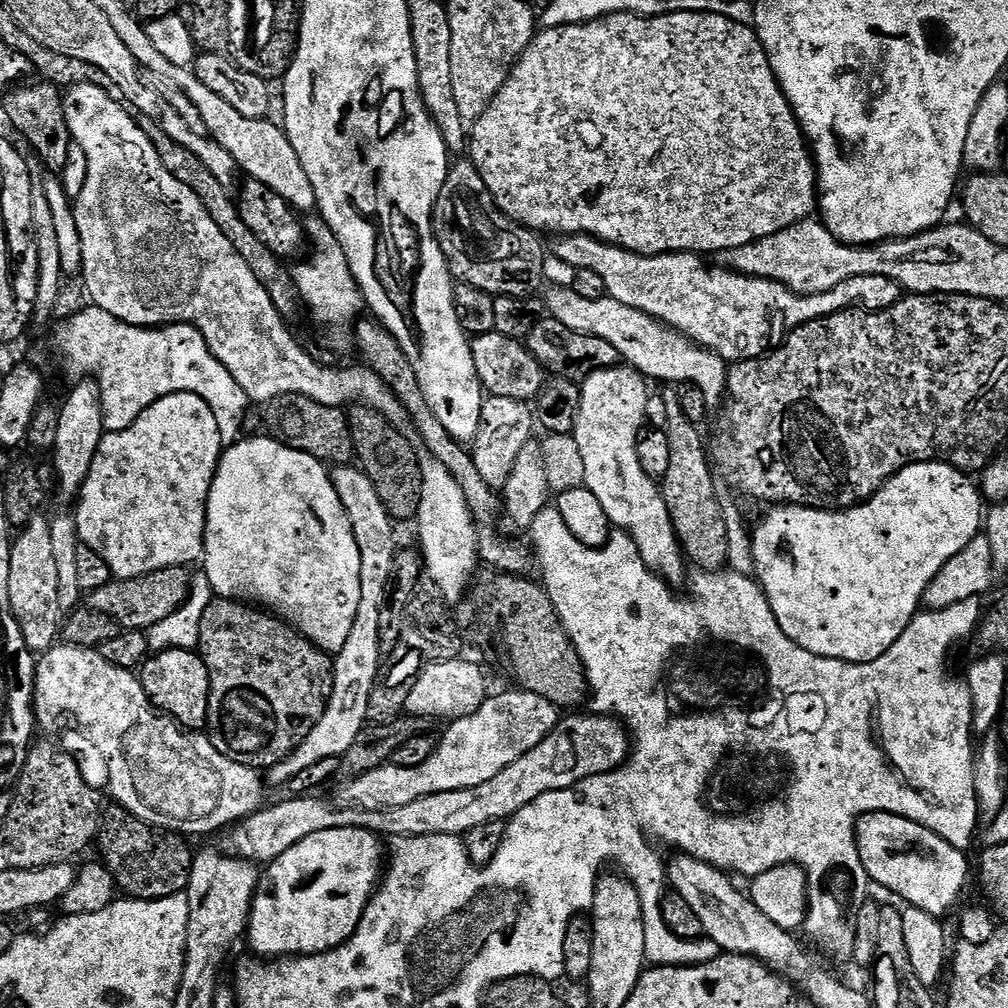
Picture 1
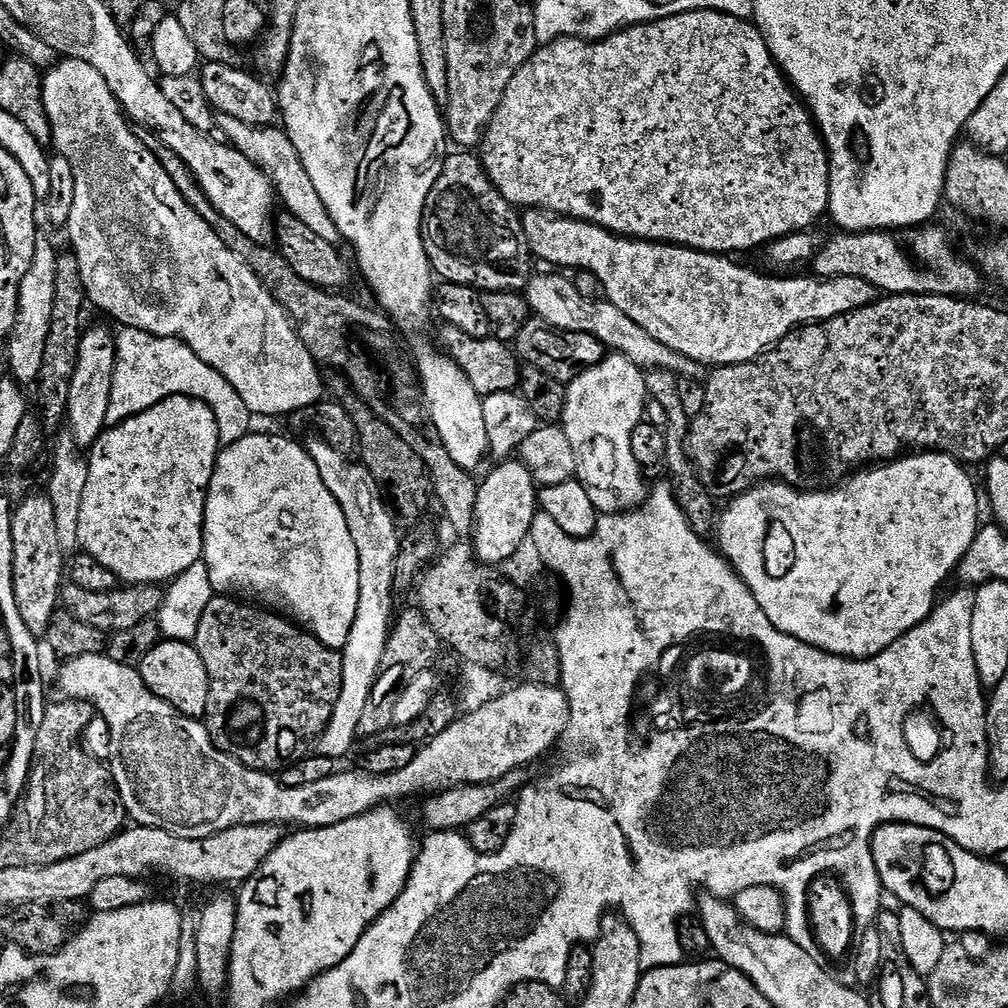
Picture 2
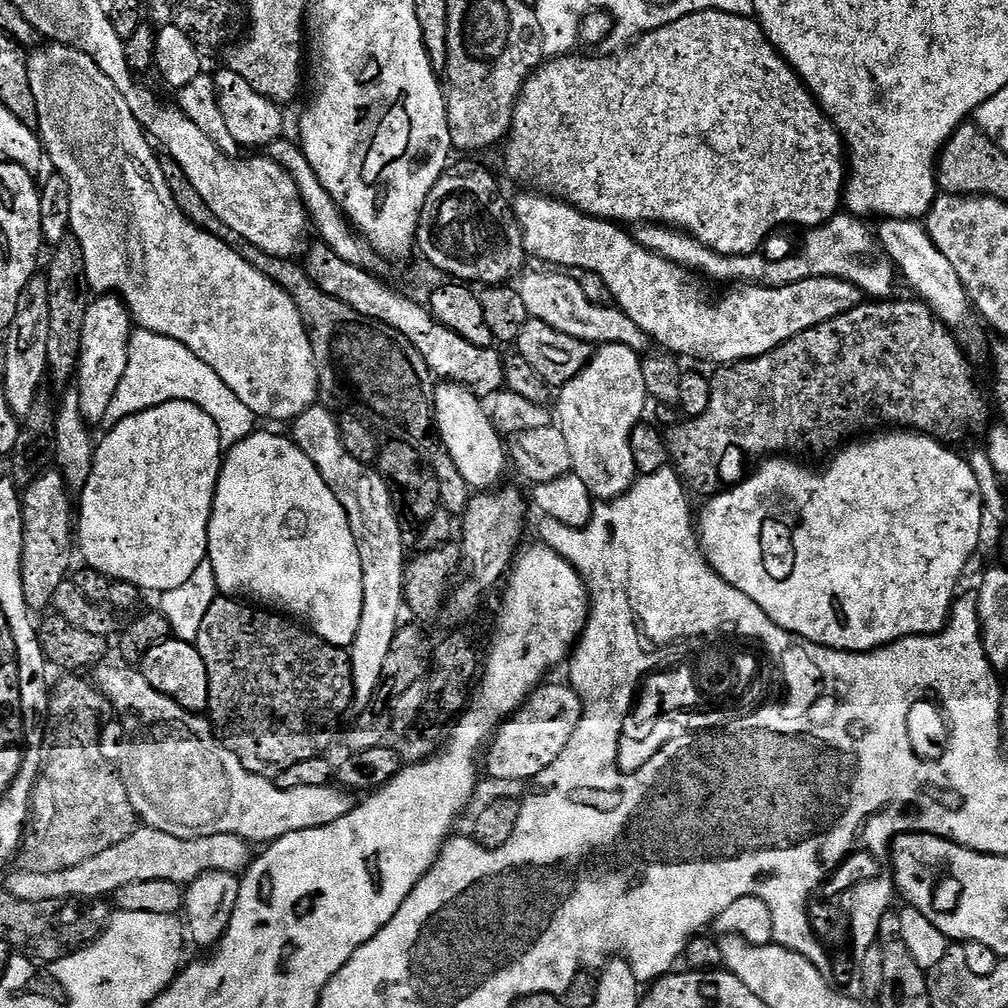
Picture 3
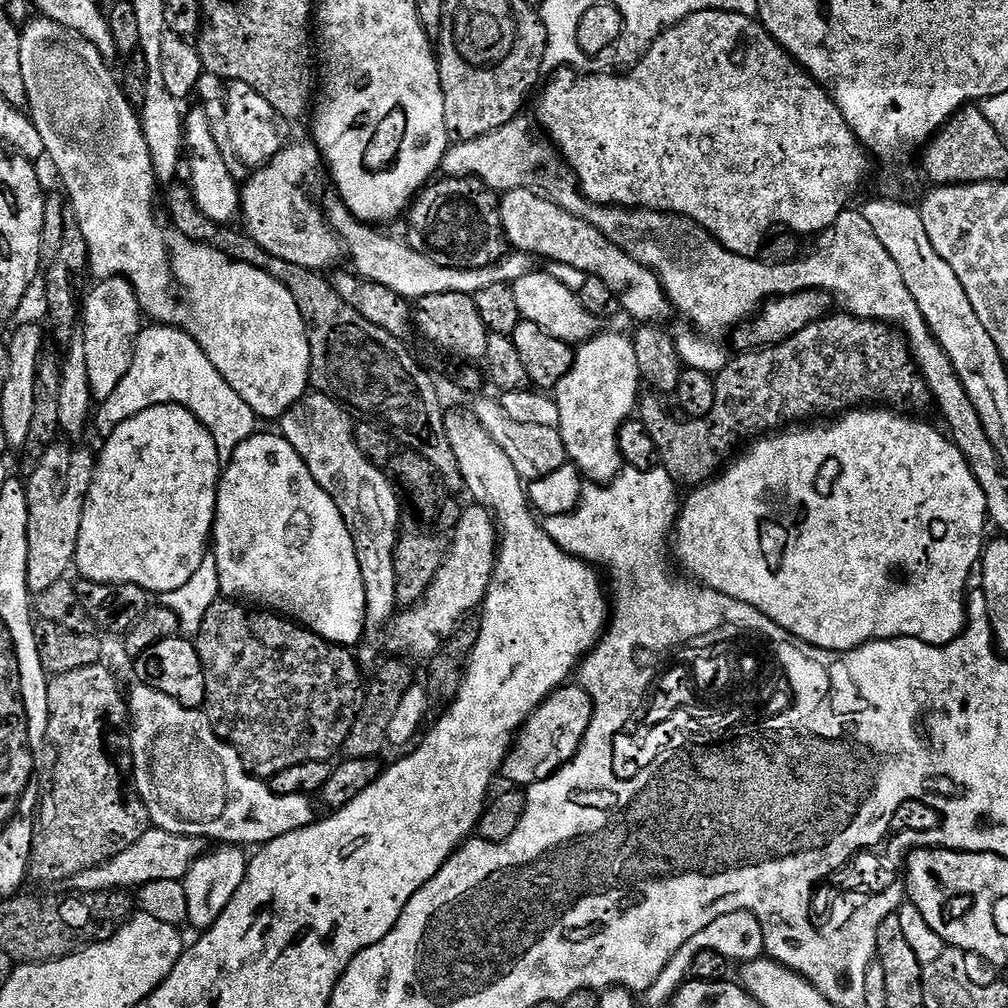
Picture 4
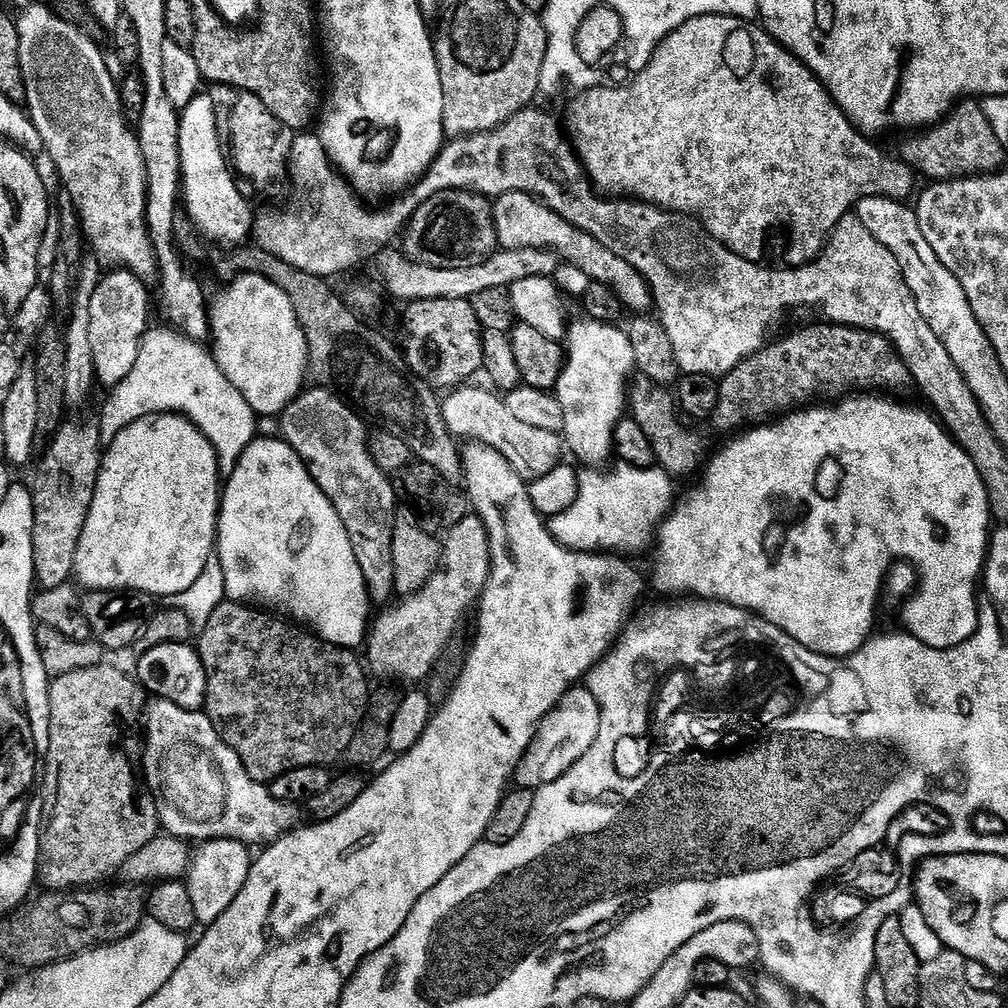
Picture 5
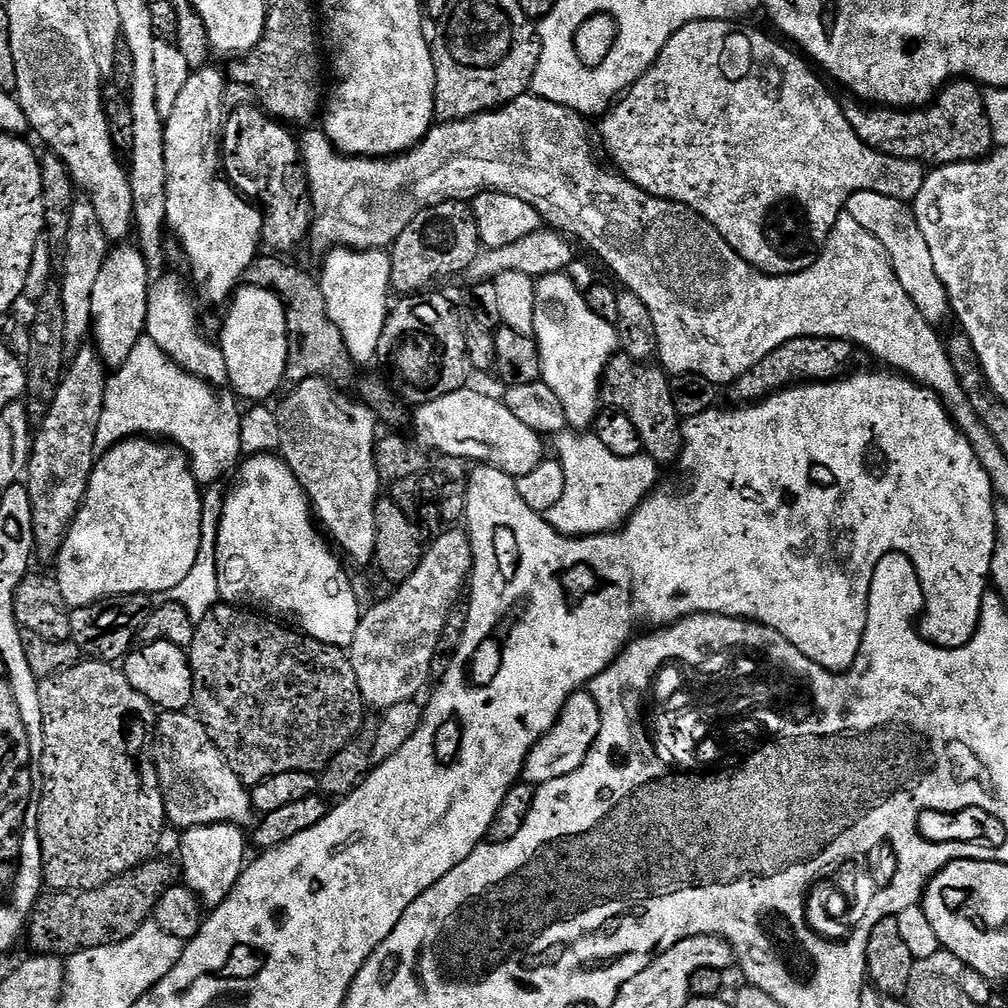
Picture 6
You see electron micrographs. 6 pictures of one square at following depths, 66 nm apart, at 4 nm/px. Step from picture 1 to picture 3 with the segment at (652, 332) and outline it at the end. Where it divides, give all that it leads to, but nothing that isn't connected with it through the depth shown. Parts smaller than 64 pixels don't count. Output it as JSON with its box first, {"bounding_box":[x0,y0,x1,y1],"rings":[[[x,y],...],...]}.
{"bounding_box":[518,270,649,353],"rings":[[[564,270],[540,271],[544,272],[525,271],[518,280],[518,289],[531,319],[546,322],[546,326],[562,334],[570,334],[574,338],[585,340],[593,346],[621,344],[630,346],[630,350],[638,353],[643,353],[644,347],[649,347],[647,334],[626,313],[615,306],[590,302],[590,298],[582,294],[579,279],[575,275]]]}

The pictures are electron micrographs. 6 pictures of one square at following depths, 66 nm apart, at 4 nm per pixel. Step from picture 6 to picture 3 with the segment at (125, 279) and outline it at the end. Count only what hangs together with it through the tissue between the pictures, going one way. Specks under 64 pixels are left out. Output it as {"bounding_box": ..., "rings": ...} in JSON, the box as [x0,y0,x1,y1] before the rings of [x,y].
{"bounding_box":[74,294,134,426],"rings":[[[100,294],[89,303],[82,329],[80,360],[74,379],[78,406],[82,408],[82,418],[89,425],[95,426],[98,422],[106,421],[106,410],[114,393],[118,391],[122,374],[126,374],[128,343],[133,331],[134,325],[128,314],[128,307],[119,296]]]}

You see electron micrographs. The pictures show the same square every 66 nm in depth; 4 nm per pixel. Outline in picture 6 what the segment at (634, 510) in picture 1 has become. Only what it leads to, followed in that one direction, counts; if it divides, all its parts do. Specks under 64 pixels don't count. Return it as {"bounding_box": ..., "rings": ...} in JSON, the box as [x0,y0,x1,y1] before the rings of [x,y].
{"bounding_box":[534,272,620,430],"rings":[[[555,272],[535,281],[534,339],[540,350],[542,382],[558,394],[562,410],[566,410],[568,428],[588,430],[597,423],[598,410],[602,408],[602,381],[613,356],[617,355],[620,339],[616,325],[602,322],[590,310],[582,288],[570,277]]]}

